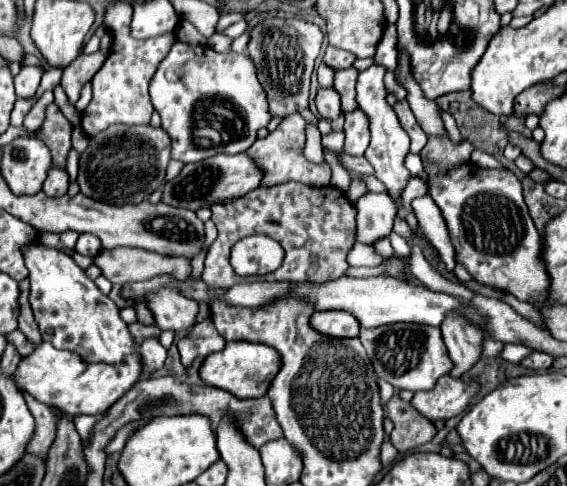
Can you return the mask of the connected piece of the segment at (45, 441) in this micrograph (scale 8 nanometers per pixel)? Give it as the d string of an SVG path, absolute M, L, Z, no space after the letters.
M24 394L24 398L28 402L28 408L30 408L32 416L36 418L36 436L32 438L32 444L28 448L34 456L40 456L42 460L48 460L48 450L54 444L60 416L56 416L56 412L52 408L48 408L46 404L38 404L36 400L28 398L26 394Z

